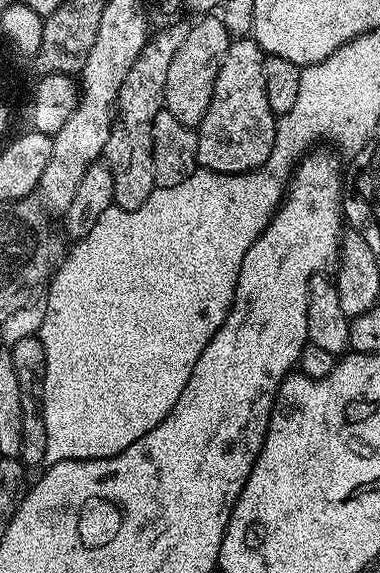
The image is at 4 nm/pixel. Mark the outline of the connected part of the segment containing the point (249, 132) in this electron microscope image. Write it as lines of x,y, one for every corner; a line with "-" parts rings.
250,36
232,40
221,71
213,83
213,99
197,126
197,162
214,173
248,173
266,165
275,146
277,114
265,99
265,71
261,46

